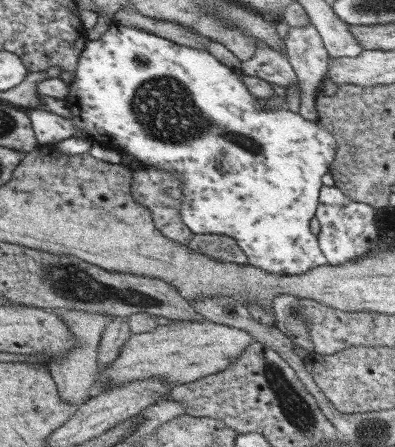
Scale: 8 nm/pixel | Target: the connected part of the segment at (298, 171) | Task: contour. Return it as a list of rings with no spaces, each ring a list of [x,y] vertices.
[[[110,23],[96,41],[90,39],[84,43],[74,71],[74,81],[68,83],[64,97],[66,109],[70,111],[68,117],[46,111],[44,107],[24,109],[32,121],[38,147],[56,145],[82,133],[90,143],[104,145],[120,155],[130,155],[142,167],[168,175],[176,173],[172,177],[176,177],[184,189],[178,209],[184,225],[188,225],[194,235],[228,235],[246,253],[248,265],[270,275],[302,275],[328,263],[322,251],[318,251],[320,243],[316,243],[316,237],[308,231],[308,219],[316,215],[322,189],[320,177],[328,171],[332,143],[332,137],[318,121],[306,121],[302,115],[278,107],[266,111],[252,99],[240,77],[220,65],[210,53],[118,23]]]

